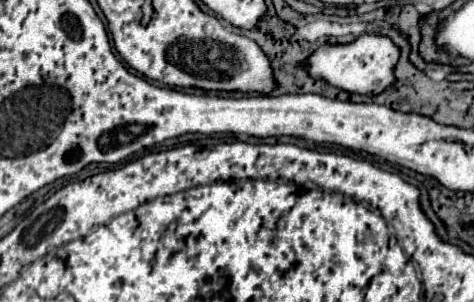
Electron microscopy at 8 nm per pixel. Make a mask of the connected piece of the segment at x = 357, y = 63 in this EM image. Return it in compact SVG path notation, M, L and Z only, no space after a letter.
M366 33L346 45L328 45L328 43L322 45L306 59L304 67L312 79L322 79L324 83L348 93L372 97L382 93L388 85L396 83L394 69L398 57L400 57L400 47L390 37Z

